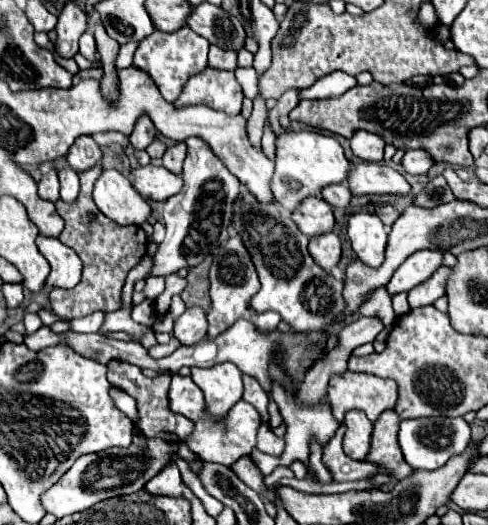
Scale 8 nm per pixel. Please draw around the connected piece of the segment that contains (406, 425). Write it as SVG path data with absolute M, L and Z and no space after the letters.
M425 417L425 419L405 419L399 429L399 445L403 449L405 461L413 469L439 469L449 457L461 455L471 443L471 427L463 417Z

